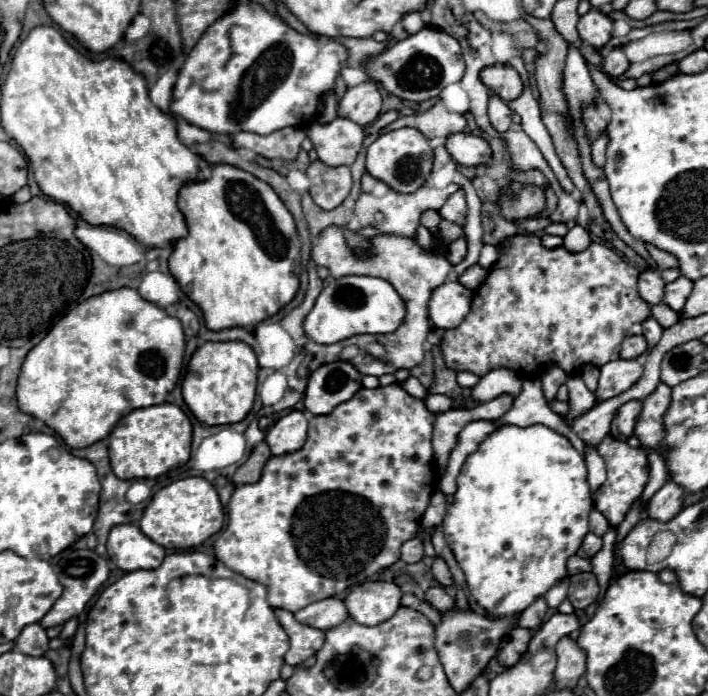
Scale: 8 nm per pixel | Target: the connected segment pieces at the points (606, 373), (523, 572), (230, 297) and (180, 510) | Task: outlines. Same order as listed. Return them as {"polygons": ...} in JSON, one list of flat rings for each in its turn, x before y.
{"polygons":[[[615,359,609,361,601,367,601,375,599,375,599,385,595,391,595,399,597,403,607,401,623,391,627,391,639,377,643,371,643,361,641,359]],[[503,425,499,427,493,435,489,435,479,449,469,455,461,467,461,473,457,477,457,493,453,495,453,503,447,509,447,515,443,519,443,535,449,543,449,547,453,549,471,595,477,599,477,603,481,607,485,607,489,611,489,615,493,617,501,617,501,615,521,615,525,611,525,607,529,607,529,603,533,603,535,597,545,595,559,579,567,577,567,567,565,561,569,555,577,553,577,547,581,545,583,537,589,533,589,511,593,507,593,499,591,499,591,491,589,491,589,483,587,483,587,469,585,469,585,461,583,455,567,441,567,437,555,433,553,429,545,427,545,425,531,425,531,427,515,427,515,425]],[[213,163,209,169,209,179,187,181,179,189,187,235,175,241,169,271,183,293,201,307,209,329,253,327,295,297,301,241,291,213,269,183,225,163]],[[185,477,161,487,139,521,141,531,165,549,191,549,215,535,225,521,225,513,215,487,203,477]]]}

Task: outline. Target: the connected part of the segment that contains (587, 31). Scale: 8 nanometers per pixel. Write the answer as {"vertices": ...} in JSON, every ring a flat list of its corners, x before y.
{"vertices":[[591,9,589,13,585,13,579,23,577,23,577,31,579,37,589,43,595,49,601,49,609,39,611,39,611,31,613,31,613,21,603,15,597,9]]}

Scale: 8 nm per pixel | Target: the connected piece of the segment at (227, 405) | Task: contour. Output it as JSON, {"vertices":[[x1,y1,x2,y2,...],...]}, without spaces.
{"vertices":[[243,341,203,343,191,357,183,379,183,399,191,413,205,425,229,425,247,417,255,401,257,355]]}

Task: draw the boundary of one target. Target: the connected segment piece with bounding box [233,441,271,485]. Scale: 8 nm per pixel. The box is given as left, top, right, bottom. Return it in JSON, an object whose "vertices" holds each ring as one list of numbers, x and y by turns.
{"vertices":[[261,441,253,453,249,455,249,459,235,471,233,475,233,483,235,485,245,485,245,483,255,483,259,477,261,477,261,471,267,463,267,459,271,457,271,451,267,447,265,441]]}

